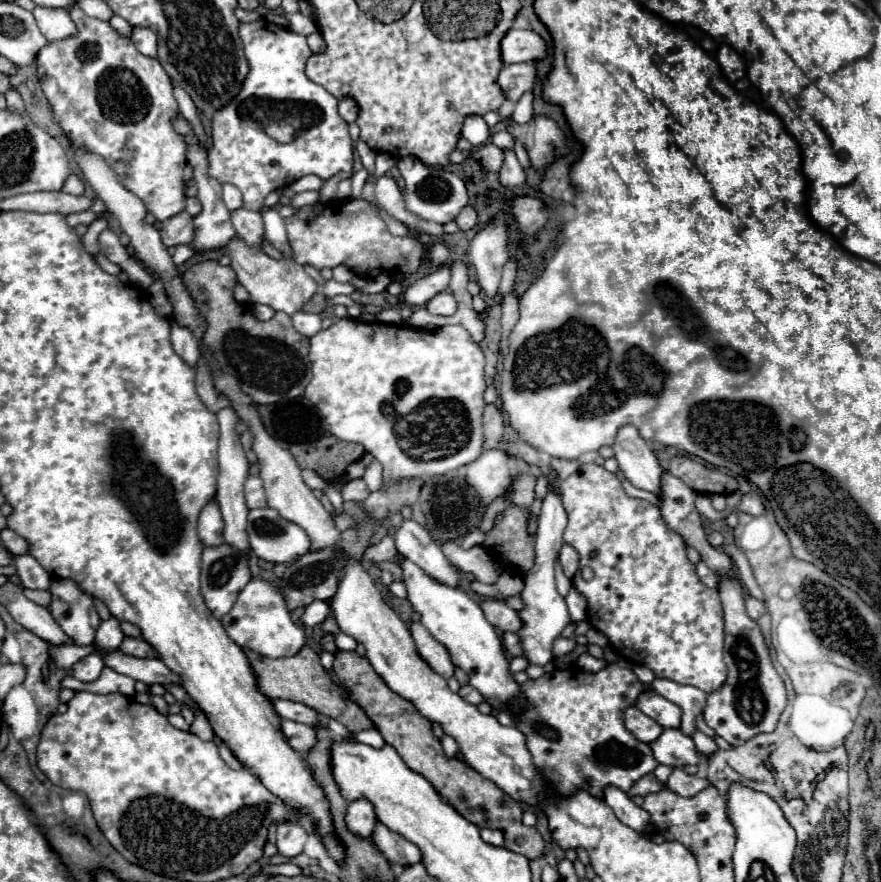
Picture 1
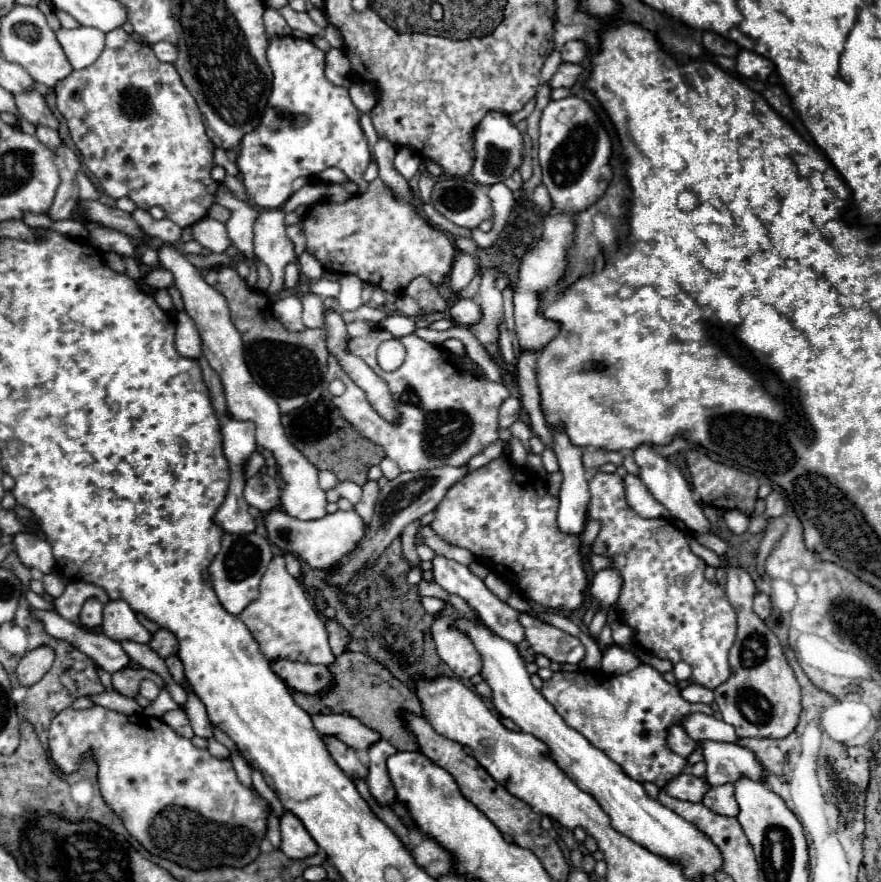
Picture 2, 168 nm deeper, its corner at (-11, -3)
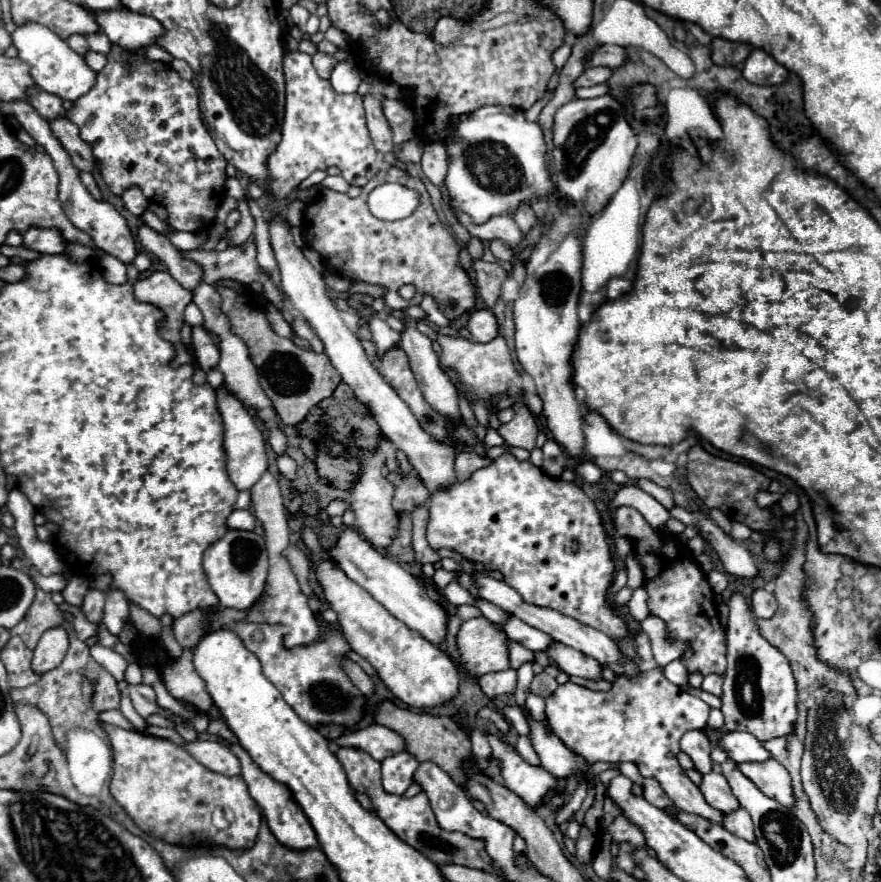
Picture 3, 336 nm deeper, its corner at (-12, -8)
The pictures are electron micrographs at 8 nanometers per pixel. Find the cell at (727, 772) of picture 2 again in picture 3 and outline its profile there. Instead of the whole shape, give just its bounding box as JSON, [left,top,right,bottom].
[742,759,794,807]

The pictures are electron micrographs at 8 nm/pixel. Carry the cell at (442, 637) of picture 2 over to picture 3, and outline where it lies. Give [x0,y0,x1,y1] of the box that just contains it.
[458,617,508,677]

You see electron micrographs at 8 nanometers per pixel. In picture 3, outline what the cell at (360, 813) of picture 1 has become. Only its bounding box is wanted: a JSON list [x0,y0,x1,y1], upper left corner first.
[382,753,418,795]

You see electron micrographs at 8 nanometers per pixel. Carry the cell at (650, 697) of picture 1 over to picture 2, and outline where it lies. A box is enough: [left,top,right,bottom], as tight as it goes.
[681,714,737,742]

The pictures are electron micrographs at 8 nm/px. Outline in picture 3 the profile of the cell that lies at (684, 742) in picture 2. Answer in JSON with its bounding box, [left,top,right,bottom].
[680,731,714,773]

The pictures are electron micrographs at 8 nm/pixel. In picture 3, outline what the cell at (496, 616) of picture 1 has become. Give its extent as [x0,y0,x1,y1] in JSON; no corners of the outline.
[546,643,602,679]

